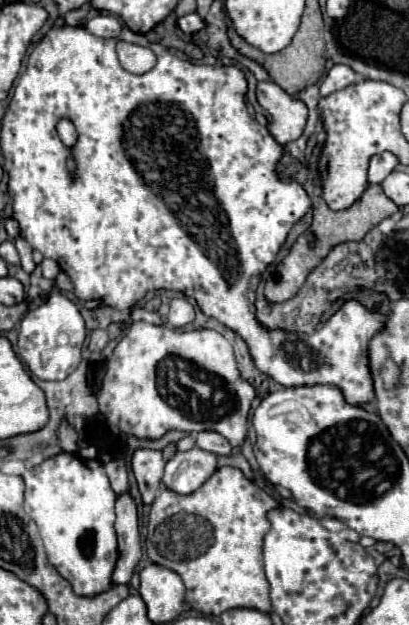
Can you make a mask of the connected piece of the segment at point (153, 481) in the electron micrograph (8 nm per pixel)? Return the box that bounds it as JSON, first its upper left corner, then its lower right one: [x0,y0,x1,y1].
[131,448,165,504]

